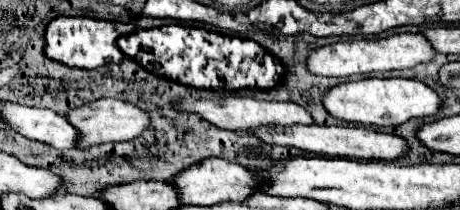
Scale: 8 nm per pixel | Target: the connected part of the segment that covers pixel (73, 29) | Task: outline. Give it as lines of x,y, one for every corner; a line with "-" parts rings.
57,17
47,25
45,31
45,55
53,61
59,61
69,67
79,67
79,69
95,69
107,63
119,63
125,59
125,55
119,49
117,39
135,31
137,27
129,23
99,21
89,17

